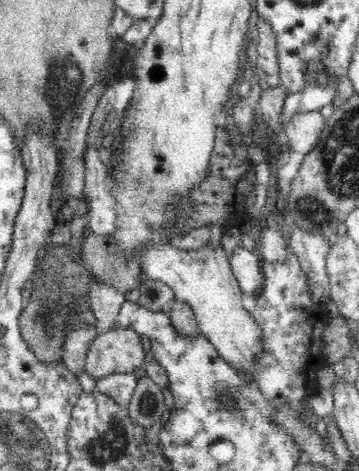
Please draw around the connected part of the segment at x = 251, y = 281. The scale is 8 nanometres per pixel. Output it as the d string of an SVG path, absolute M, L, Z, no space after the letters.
M242 245L231 254L230 266L243 294L256 296L263 280L261 255Z

